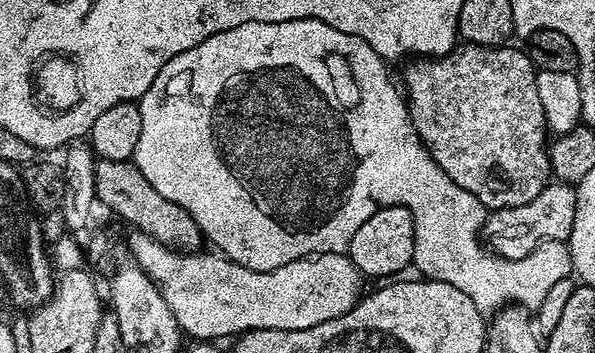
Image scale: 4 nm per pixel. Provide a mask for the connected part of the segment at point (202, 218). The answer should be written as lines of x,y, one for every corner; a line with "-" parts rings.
295,19
281,23
247,23
234,29
226,29
222,33
214,33
202,41
202,45
194,45
194,49
186,49
186,53
178,53
166,65
162,65
162,73
154,77
154,85
146,89
146,93
138,106
142,113
142,137
138,137
138,145
134,162
142,169
142,177
150,181
166,201
174,201
174,205
182,205
200,229
205,240
213,243
215,250
225,259
233,259
238,265
255,271
273,271
282,265
290,265
290,261
304,259
308,255
322,253
347,252
350,241
354,241
354,233
378,213
380,207
405,207
410,209
414,221
414,267
426,279
437,279
446,285
454,285
454,289
462,289
474,305
485,313
495,313
509,305
519,305
529,312
536,312
542,305
546,293
557,281
569,278
573,274
572,258
567,242
563,239
542,241
526,259
504,259
491,249
486,249
482,242
482,232
486,218
486,209
474,193
466,193
446,172
441,171
432,155
420,140
420,134
412,128
412,118
408,115
408,105
401,88
392,84
388,76
389,64
380,58
366,41
354,37
350,33
342,33
330,25
317,19

